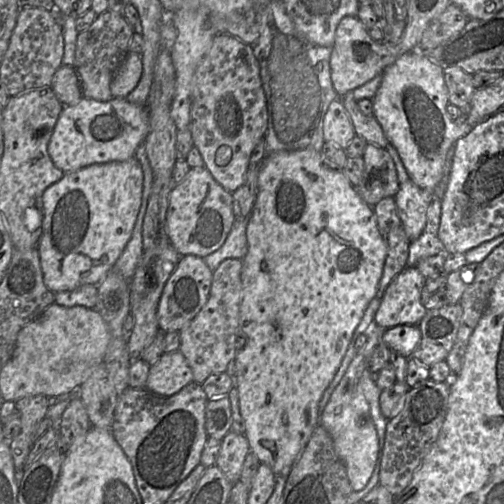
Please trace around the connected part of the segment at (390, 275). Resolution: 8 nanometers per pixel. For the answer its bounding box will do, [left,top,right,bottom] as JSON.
[376,225,410,299]

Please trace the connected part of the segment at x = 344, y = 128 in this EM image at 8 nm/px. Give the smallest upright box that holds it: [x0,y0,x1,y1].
[323,98,356,150]

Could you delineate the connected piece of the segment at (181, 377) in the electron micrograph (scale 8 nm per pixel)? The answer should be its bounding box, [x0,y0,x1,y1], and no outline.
[146,350,193,396]

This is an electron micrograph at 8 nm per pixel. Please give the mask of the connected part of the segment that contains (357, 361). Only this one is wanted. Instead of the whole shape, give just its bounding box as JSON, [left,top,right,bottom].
[319,324,387,492]

